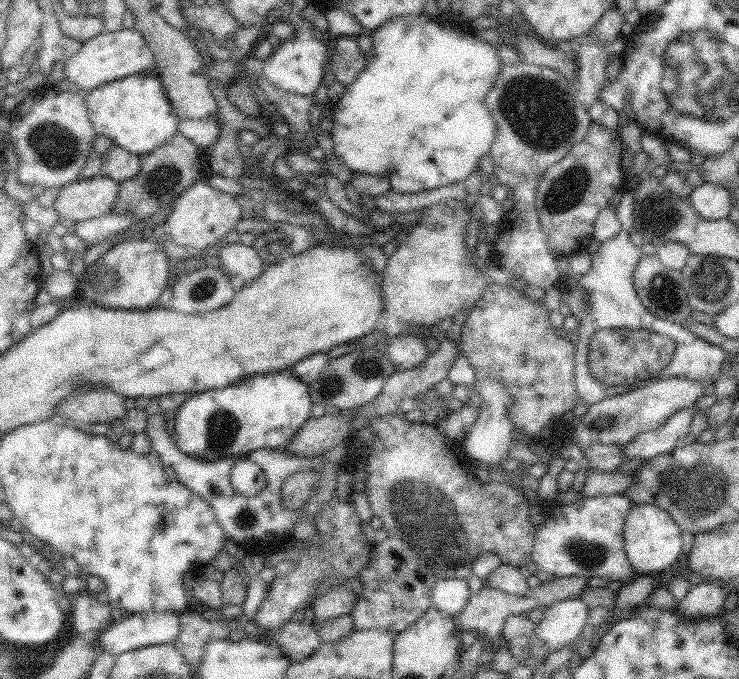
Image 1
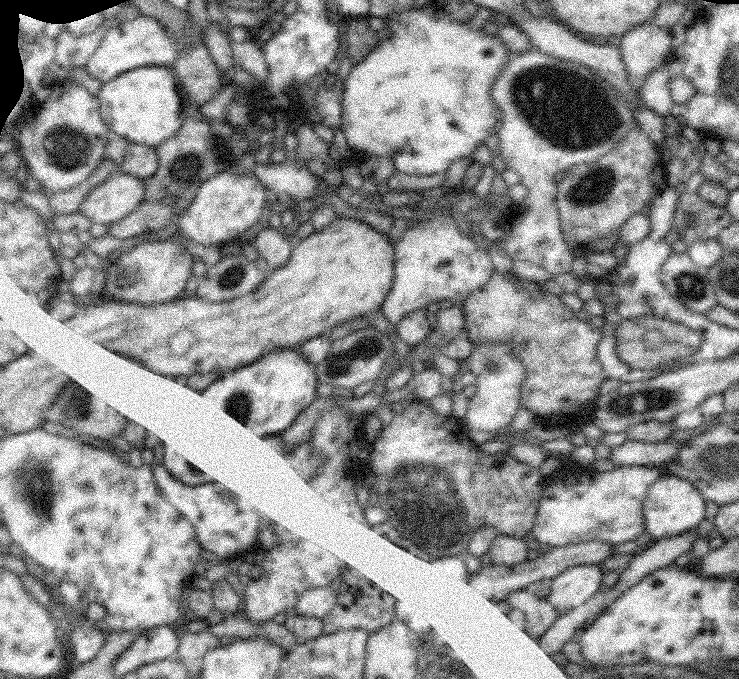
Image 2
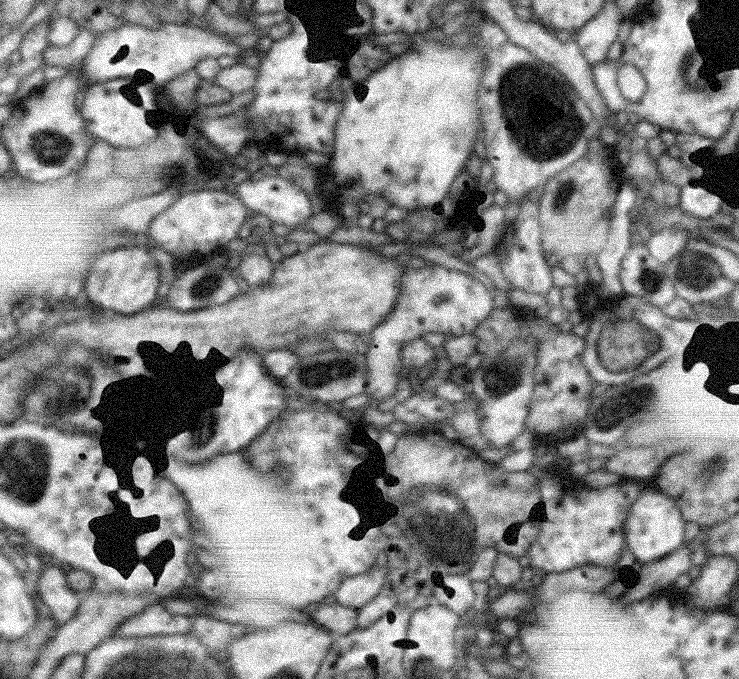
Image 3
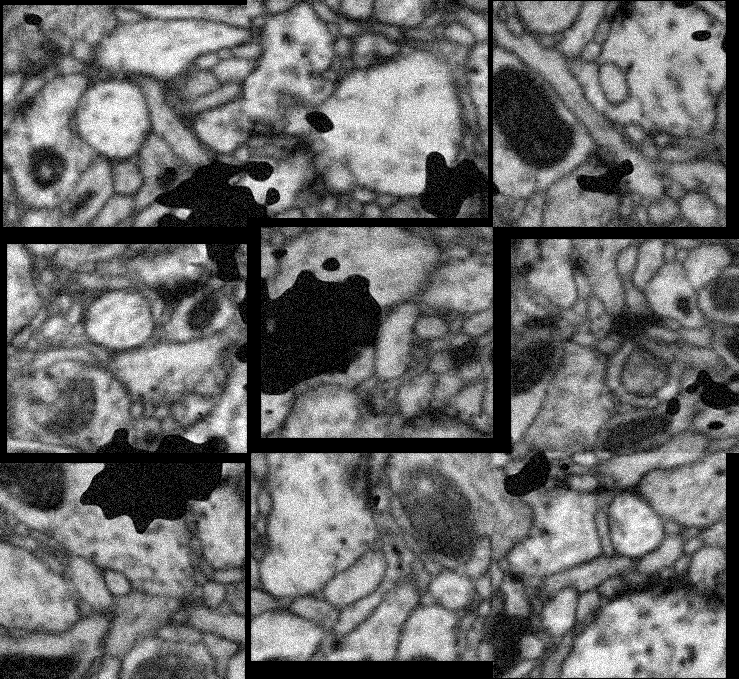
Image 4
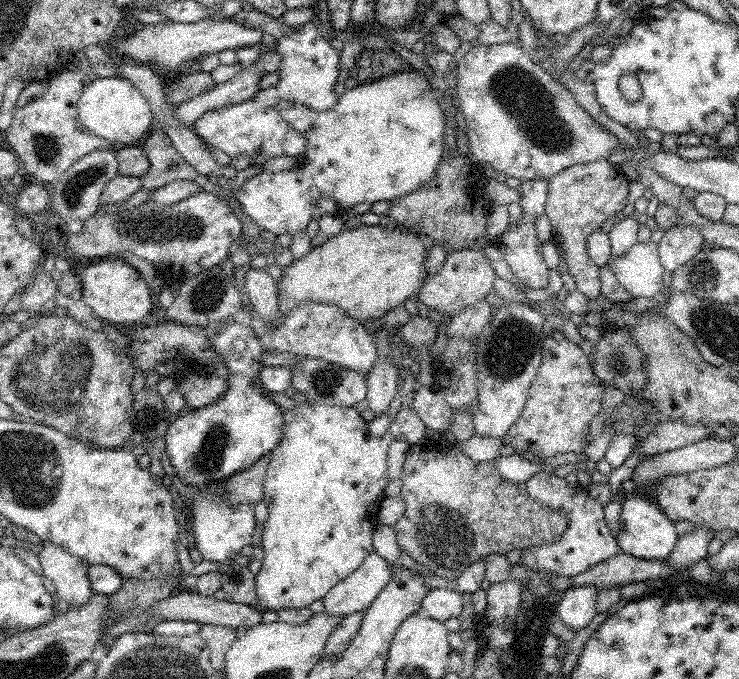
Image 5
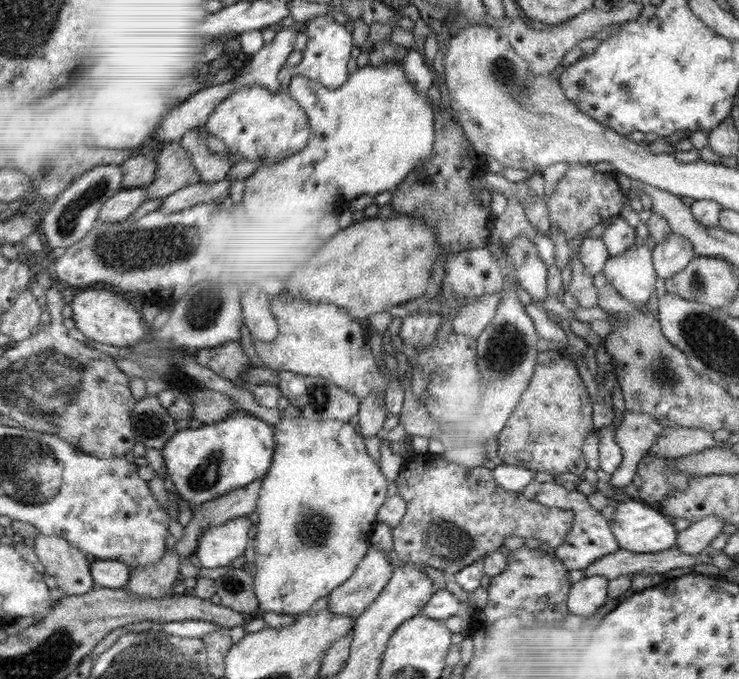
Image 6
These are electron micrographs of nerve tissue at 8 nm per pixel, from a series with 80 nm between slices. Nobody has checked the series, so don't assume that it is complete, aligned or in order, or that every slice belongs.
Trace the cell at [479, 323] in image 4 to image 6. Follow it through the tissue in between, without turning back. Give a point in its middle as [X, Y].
[470, 319]

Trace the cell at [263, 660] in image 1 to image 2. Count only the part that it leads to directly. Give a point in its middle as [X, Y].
[241, 678]

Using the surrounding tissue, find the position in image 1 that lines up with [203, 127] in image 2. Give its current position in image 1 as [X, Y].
[188, 140]

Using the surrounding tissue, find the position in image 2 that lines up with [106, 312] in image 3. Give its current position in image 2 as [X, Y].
[129, 307]

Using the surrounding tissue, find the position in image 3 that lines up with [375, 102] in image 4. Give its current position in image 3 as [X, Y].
[379, 115]

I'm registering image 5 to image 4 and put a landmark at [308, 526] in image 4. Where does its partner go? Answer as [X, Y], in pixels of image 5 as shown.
[309, 542]

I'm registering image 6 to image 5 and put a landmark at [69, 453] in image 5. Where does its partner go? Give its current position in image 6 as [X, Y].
[70, 455]

